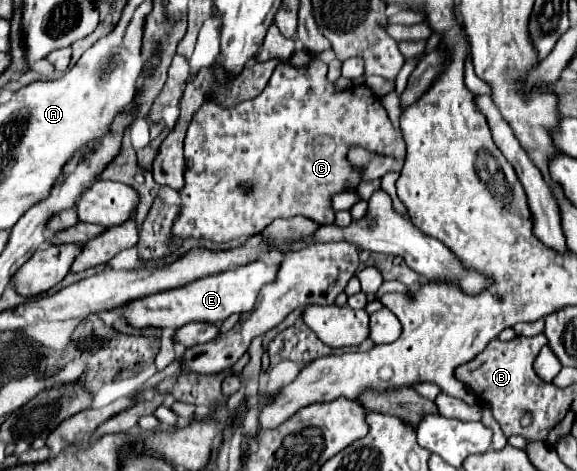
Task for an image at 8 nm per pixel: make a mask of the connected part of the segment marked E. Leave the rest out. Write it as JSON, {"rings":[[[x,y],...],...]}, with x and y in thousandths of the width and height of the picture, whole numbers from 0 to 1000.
{"rings":[[[438,554],[438,558],[428,558],[428,563],[411,567],[404,575],[362,584],[362,588],[341,592],[328,605],[293,614],[293,618],[279,618],[279,622],[258,626],[251,635],[237,635],[217,660],[217,673],[237,699],[265,690],[265,694],[307,703],[307,694],[317,694],[331,682],[383,690],[404,665],[435,660],[438,648],[442,648],[442,635],[449,626],[449,614],[477,592],[480,571],[484,571],[484,563],[459,563],[452,554]]]}

